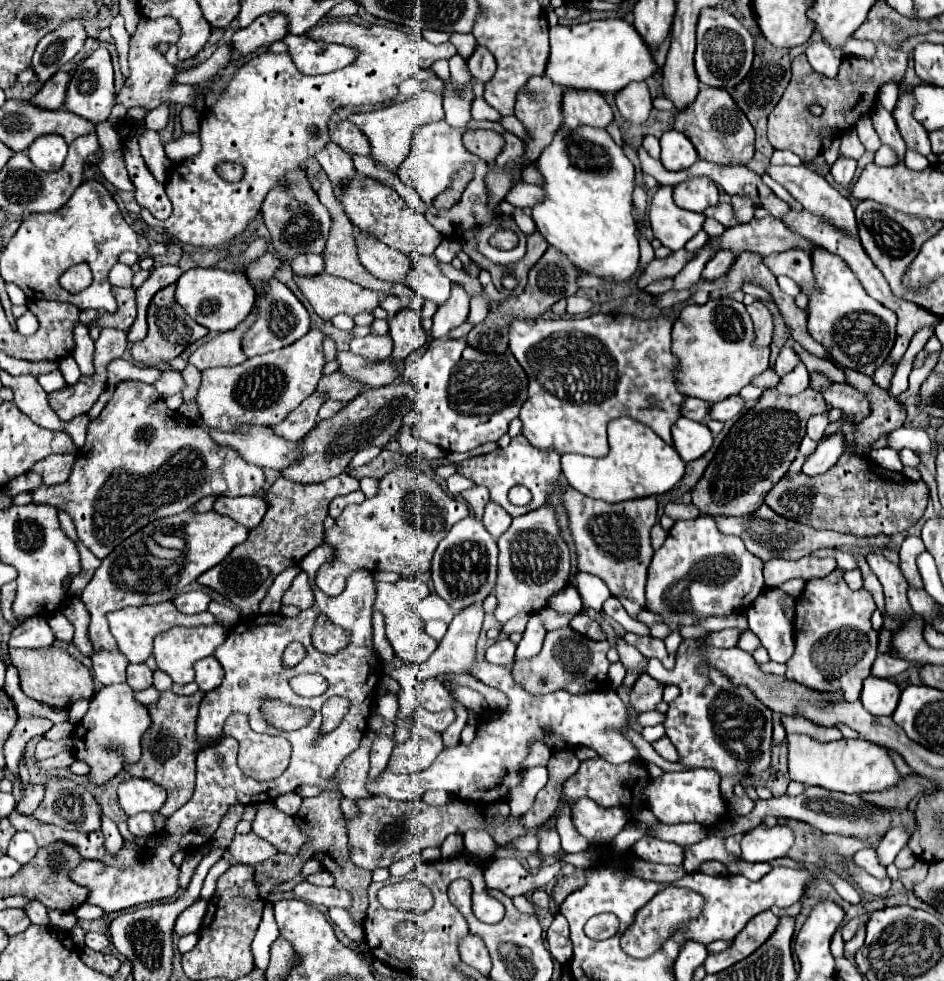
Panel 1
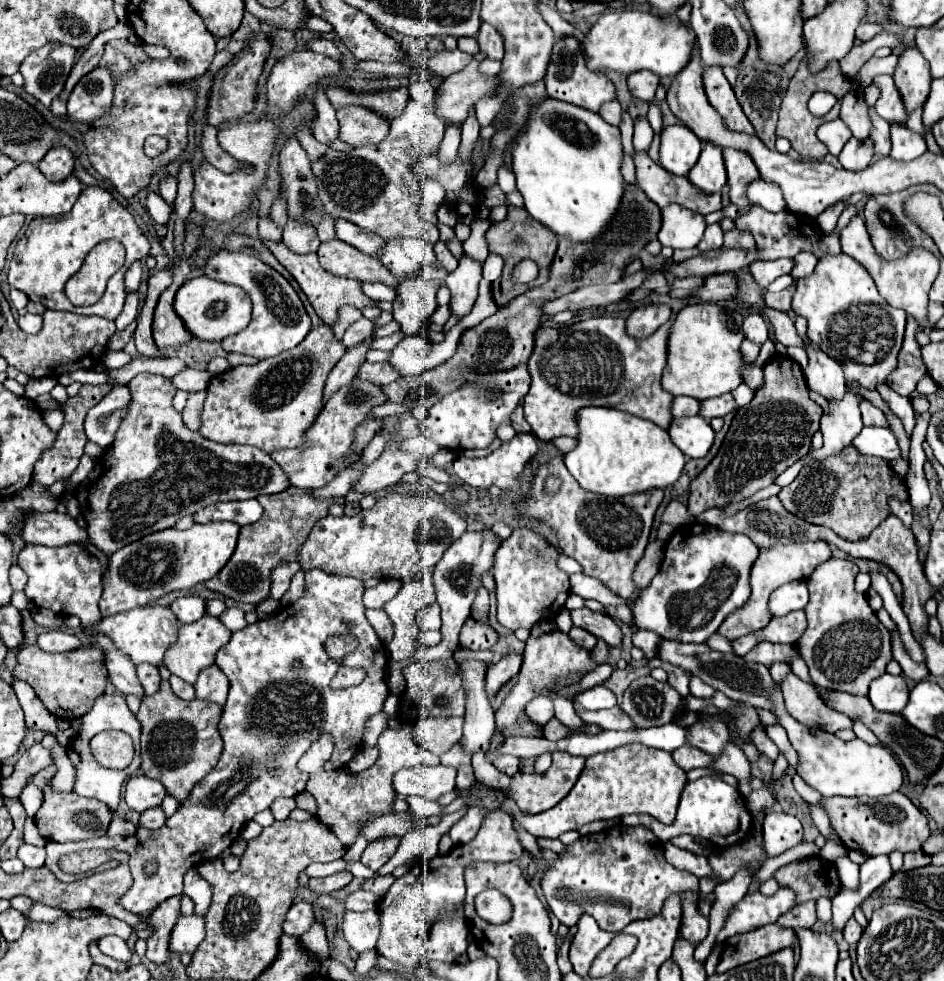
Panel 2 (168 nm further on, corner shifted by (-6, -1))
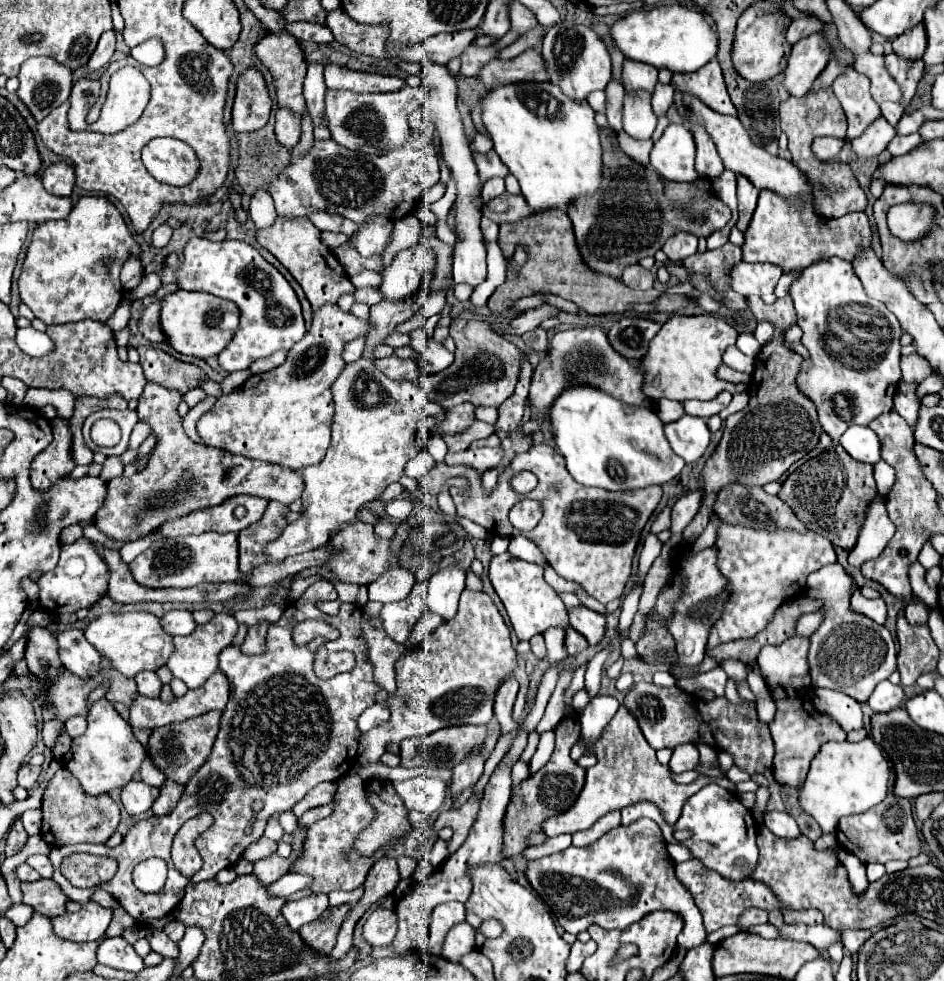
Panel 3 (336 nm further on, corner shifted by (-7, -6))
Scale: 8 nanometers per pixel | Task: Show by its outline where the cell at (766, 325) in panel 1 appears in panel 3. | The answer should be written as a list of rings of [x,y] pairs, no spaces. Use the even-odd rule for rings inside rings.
[[[729,346],[729,350],[725,350],[725,354],[723,354],[723,362],[725,362],[729,368],[735,368],[735,370],[741,370],[741,372],[751,374],[755,360],[749,358],[749,356],[745,356],[743,352],[739,352],[737,346]]]

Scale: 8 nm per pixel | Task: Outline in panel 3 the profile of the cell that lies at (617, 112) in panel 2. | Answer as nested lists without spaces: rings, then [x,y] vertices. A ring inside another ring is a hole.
[[[593,92],[593,96],[589,94],[587,102],[589,102],[589,106],[591,106],[595,112],[605,114],[605,104],[607,104],[607,94],[605,94],[605,92]]]

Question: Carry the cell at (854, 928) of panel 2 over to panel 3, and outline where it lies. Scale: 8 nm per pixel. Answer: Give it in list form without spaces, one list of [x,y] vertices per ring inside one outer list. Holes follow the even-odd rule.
[[[845,930],[843,932],[843,944],[851,954],[857,954],[859,946],[871,936],[871,930]]]

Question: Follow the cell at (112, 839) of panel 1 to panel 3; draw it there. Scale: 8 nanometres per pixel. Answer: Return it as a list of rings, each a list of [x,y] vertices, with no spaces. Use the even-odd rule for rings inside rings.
[[[107,698],[93,702],[87,716],[87,730],[83,736],[73,740],[69,754],[63,758],[63,766],[81,782],[83,790],[91,796],[109,794],[115,788],[123,788],[139,772],[145,760],[145,750],[141,742],[129,730],[129,722],[119,716]]]

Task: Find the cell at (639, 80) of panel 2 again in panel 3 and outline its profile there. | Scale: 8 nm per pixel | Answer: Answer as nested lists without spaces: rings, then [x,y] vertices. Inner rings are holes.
[[[625,60],[623,64],[623,88],[627,94],[647,92],[653,96],[657,84],[657,68],[641,62]]]

